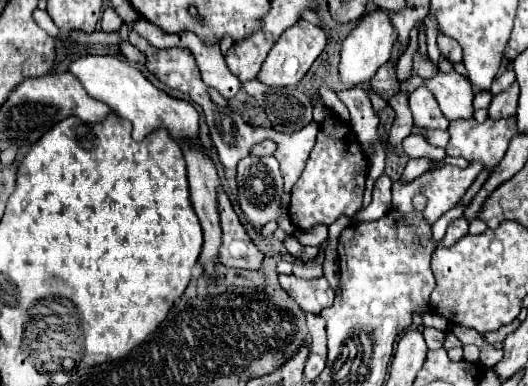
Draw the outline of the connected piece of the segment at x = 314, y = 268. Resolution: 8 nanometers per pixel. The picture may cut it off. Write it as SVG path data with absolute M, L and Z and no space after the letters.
M309 261L309 263L297 263L293 267L293 273L297 277L303 277L303 279L313 279L313 277L321 277L323 271L321 271L321 265L315 263L315 261Z

